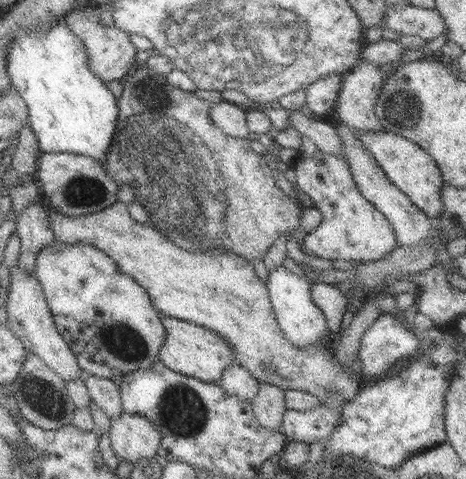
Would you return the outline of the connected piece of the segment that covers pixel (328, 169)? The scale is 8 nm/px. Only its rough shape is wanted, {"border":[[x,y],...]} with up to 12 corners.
{"border":[[298,153],[296,190],[323,215],[305,256],[367,263],[399,246],[345,157]]}

